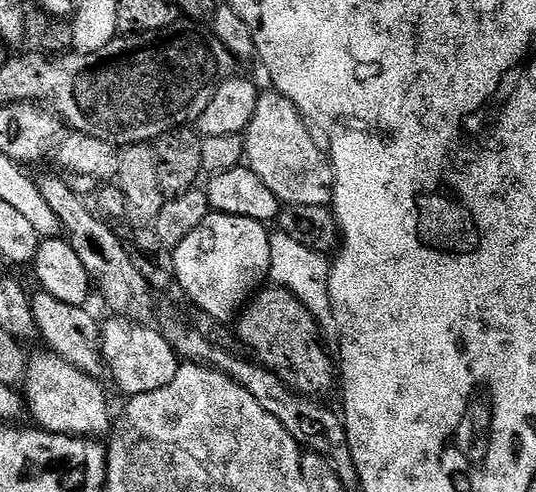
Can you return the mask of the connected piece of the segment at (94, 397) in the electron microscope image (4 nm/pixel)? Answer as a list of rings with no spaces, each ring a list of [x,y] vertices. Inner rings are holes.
[[[54,355],[37,357],[24,372],[23,388],[30,415],[42,432],[54,437],[106,436],[113,425],[107,399],[101,388],[91,385],[92,378],[79,369],[68,367]]]

